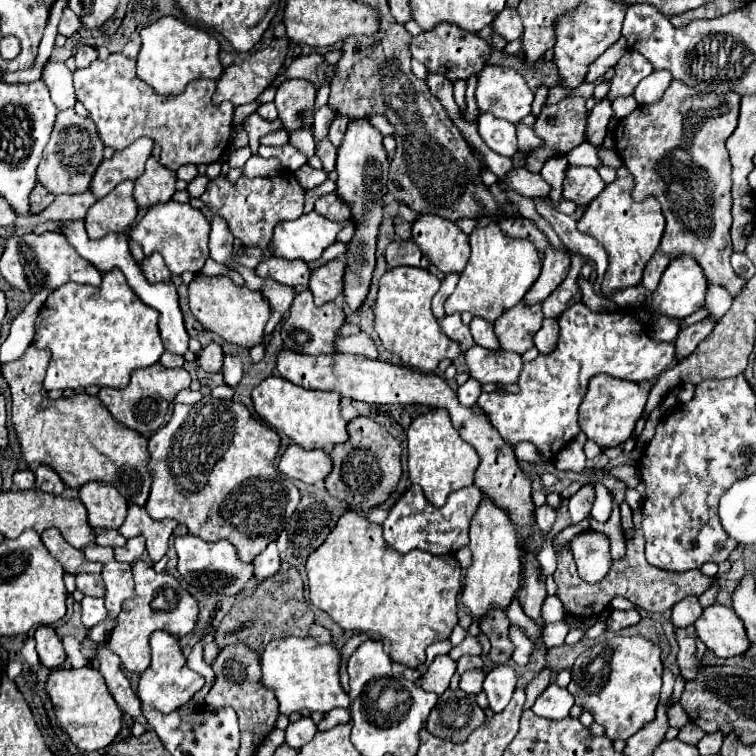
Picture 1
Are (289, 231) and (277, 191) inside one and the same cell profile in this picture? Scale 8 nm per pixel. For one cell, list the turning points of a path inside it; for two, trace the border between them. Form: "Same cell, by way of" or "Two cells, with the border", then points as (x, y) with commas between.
Two cells, with the border (269, 248), (269, 244), (271, 243), (271, 240), (274, 236), (275, 228), (284, 221), (298, 220), (299, 216), (302, 216), (304, 213)

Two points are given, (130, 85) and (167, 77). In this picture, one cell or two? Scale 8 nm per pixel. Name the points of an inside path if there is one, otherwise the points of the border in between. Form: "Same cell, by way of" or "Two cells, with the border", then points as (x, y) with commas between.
Two cells, with the border (136, 60), (137, 76), (145, 84), (153, 88), (158, 95), (164, 97), (180, 96), (185, 91), (187, 84), (196, 79), (206, 78), (216, 81)

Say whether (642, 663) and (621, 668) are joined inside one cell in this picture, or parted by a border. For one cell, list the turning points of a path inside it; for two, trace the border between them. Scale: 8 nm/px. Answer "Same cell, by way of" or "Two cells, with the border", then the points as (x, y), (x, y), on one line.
Same cell, by way of (632, 667)

